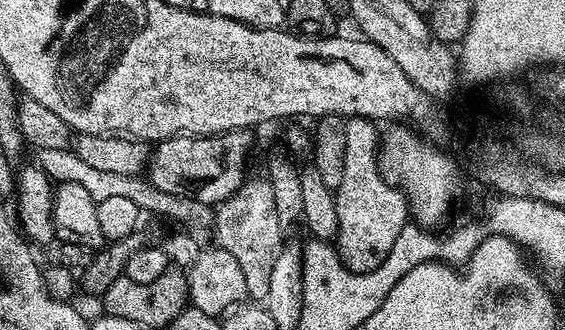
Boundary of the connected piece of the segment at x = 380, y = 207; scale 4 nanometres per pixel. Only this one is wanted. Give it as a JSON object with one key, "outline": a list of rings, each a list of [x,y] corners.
{"outline":[[[369,118],[345,121],[345,176],[333,191],[337,210],[337,232],[333,242],[339,259],[353,272],[373,272],[389,248],[397,244],[401,228],[409,225],[409,199],[379,168],[381,130]]]}

